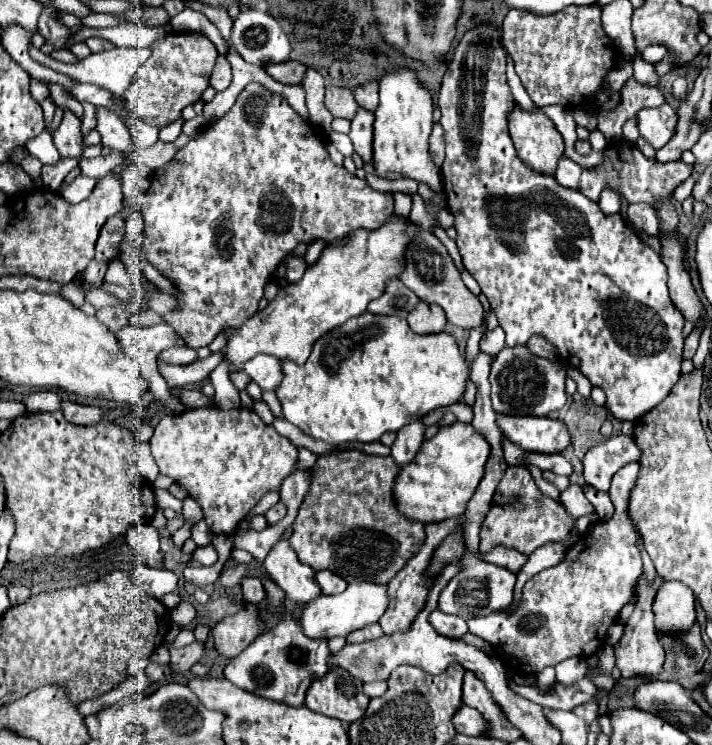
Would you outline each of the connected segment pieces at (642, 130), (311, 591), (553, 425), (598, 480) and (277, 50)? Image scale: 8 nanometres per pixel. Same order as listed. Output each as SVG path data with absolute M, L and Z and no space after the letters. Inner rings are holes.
M661 104L657 108L641 108L637 112L639 134L655 148L663 148L673 136L677 126L677 114L671 104Z
M279 540L269 556L263 562L265 570L273 582L297 604L307 604L321 596L321 588L315 580L315 570L307 564L301 564L295 550L287 540Z
M497 416L497 426L507 440L525 452L561 452L571 444L567 426L553 418Z
M619 434L619 436L607 438L607 442L591 448L585 454L585 458L583 458L585 480L593 488L607 492L613 474L619 468L623 468L627 462L639 460L639 456L641 456L641 452L635 446L631 436Z
M241 10L233 22L231 44L249 64L263 66L267 62L289 60L289 38L279 22L263 10Z

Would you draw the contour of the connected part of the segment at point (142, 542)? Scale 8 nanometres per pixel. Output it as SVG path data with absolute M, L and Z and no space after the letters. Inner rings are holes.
M139 524L127 528L127 542L131 548L145 558L149 566L161 568L161 550L159 550L159 536L151 524Z

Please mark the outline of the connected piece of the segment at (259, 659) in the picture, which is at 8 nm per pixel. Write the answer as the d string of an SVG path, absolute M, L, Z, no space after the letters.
M285 614L277 626L261 634L239 656L229 660L225 666L225 678L257 696L271 698L289 706L303 706L305 692L313 678L317 678L321 670L329 670L329 656L331 652L325 640L309 640L301 632L301 626L289 614Z

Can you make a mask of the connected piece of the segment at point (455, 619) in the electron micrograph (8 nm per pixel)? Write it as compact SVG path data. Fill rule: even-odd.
M431 612L429 614L429 622L431 626L443 634L443 636L449 636L449 638L461 638L465 632L467 632L467 622L459 616L449 616L445 612Z

